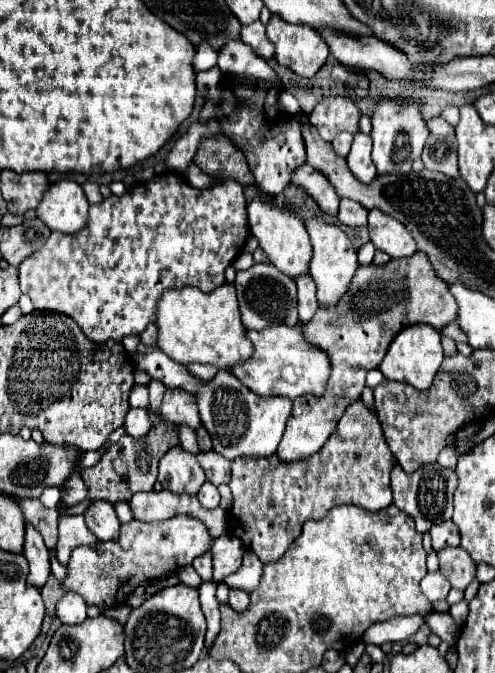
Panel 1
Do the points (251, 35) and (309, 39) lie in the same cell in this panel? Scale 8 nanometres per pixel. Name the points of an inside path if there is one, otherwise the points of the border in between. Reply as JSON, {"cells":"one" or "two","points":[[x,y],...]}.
{"cells":"two","points":[[266,26],[266,35],[268,41],[271,41],[275,47],[274,59]]}

